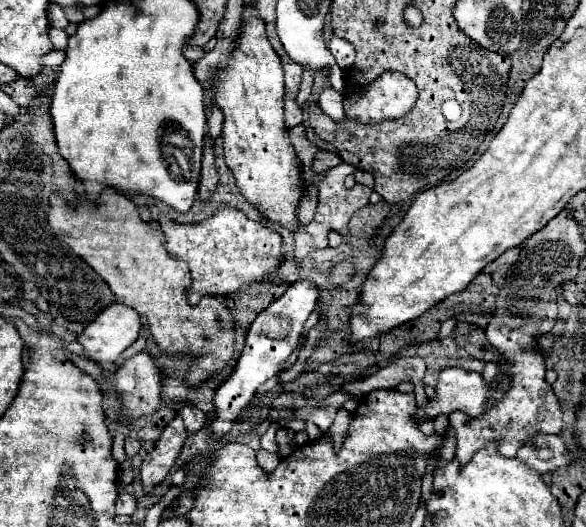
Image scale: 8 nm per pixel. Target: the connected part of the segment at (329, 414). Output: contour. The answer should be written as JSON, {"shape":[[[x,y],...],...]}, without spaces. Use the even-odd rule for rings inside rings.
{"shape":[[[301,408],[295,410],[295,416],[301,420],[313,420],[317,424],[317,428],[321,430],[321,434],[327,434],[333,420],[335,420],[337,408]]]}

